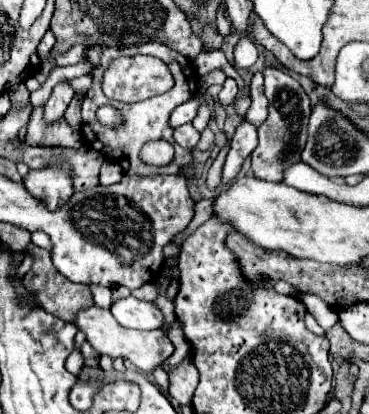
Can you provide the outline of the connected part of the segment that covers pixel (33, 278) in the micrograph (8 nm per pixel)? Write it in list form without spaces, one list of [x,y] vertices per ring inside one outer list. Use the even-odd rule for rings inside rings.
[[[30,244],[30,254],[34,256],[34,264],[30,268],[30,272],[24,276],[24,288],[26,292],[30,292],[30,300],[34,304],[40,304],[40,308],[44,308],[46,312],[58,316],[64,322],[74,322],[74,318],[78,316],[80,310],[88,308],[94,304],[90,286],[82,286],[82,284],[72,284],[68,278],[60,276],[60,272],[56,272],[52,260],[50,260],[50,252],[44,248],[38,248],[34,244]]]

